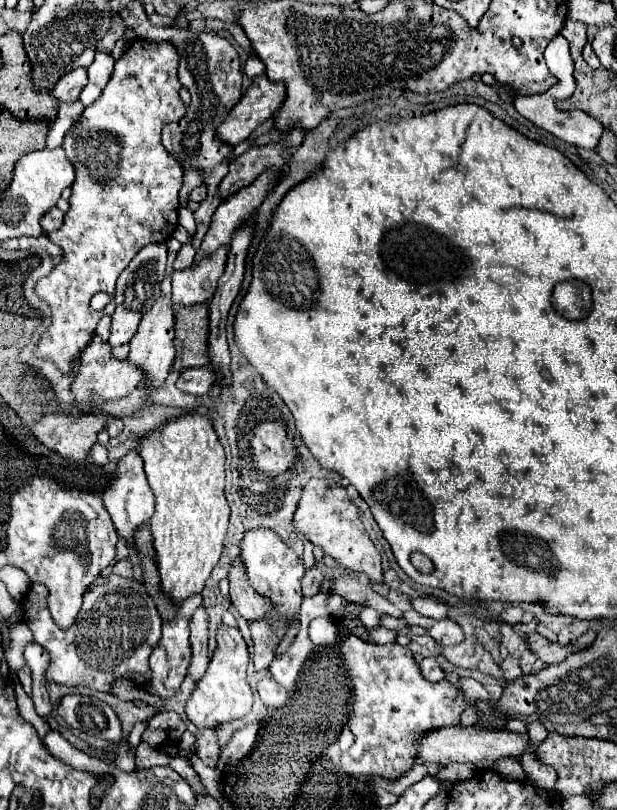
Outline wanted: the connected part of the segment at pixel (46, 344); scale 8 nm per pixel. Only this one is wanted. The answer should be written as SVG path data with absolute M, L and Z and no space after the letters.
M136 38L116 62L112 80L104 88L102 96L82 112L80 120L64 138L62 148L76 168L76 180L72 184L70 210L66 212L64 226L48 234L48 238L64 250L64 260L36 284L38 296L48 300L52 308L52 322L34 350L36 356L52 360L62 372L70 370L76 354L82 352L92 340L98 320L104 314L114 312L114 302L108 302L104 310L94 312L90 308L90 298L98 292L114 296L120 272L130 264L140 248L150 242L166 242L178 226L178 190L182 186L182 168L172 156L168 156L168 152L164 152L160 132L168 122L180 120L186 114L186 106L178 96L180 88L176 48L168 42L152 44Z

